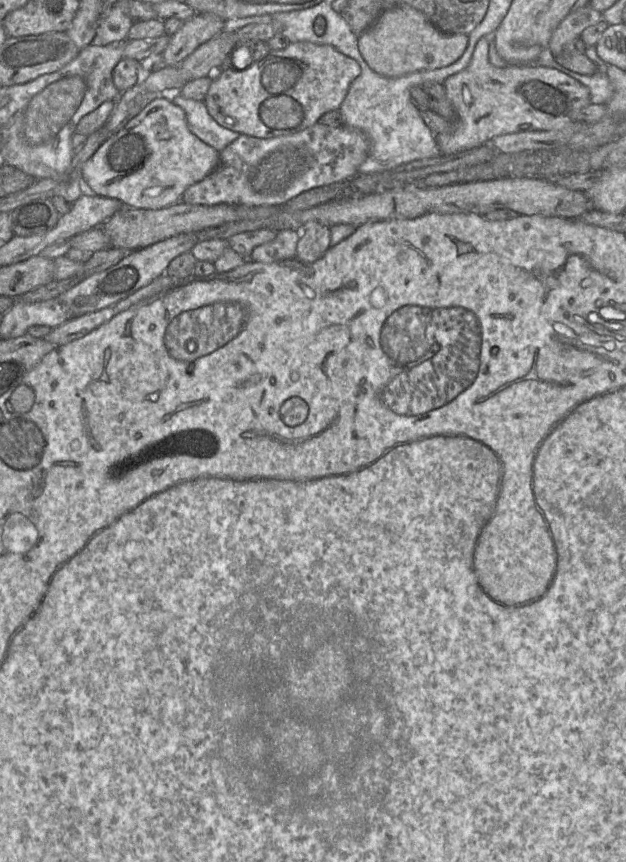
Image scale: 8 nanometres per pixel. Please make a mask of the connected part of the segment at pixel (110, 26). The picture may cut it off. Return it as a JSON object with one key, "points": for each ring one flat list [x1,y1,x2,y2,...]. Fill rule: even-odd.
{"points":[[117,1,101,18,92,43,104,46,126,41,133,23,132,19,118,6]]}

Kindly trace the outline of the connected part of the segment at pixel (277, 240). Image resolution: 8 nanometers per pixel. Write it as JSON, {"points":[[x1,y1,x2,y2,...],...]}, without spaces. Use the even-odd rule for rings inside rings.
{"points":[[284,229,277,231,276,237,256,247,248,260,261,263,274,263,296,258,296,249,301,230]]}

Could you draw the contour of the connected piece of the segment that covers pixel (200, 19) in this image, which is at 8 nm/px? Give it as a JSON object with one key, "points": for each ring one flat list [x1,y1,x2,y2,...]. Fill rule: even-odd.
{"points":[[196,13,171,36,168,46,161,53,164,65,178,66,200,45,219,35,223,28,223,19,209,13]]}

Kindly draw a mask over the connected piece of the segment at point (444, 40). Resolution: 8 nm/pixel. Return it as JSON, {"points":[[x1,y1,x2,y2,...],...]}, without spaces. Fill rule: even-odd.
{"points":[[409,6,384,12,369,29,358,36,359,52,369,68,389,78,449,66,463,55,467,45,466,35,440,31,423,13]]}

